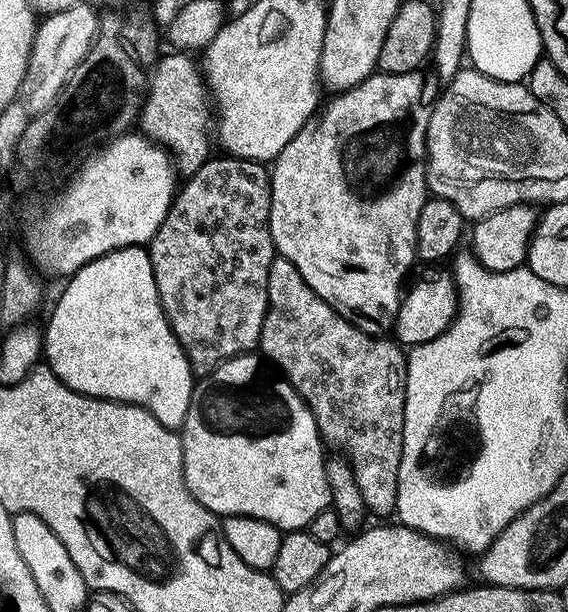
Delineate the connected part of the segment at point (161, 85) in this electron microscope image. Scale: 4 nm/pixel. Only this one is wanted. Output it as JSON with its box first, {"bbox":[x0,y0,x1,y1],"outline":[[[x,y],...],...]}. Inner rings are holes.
{"bbox":[138,50,214,177],"outline":[[[173,50],[172,55],[164,55],[153,67],[146,79],[146,94],[144,104],[140,107],[140,118],[138,120],[139,130],[147,139],[153,143],[159,143],[174,160],[174,167],[181,176],[187,177],[198,173],[202,165],[209,159],[208,135],[210,139],[210,124],[214,119],[214,107],[210,102],[210,92],[207,82],[202,74],[202,67],[196,63],[191,54]]]}

